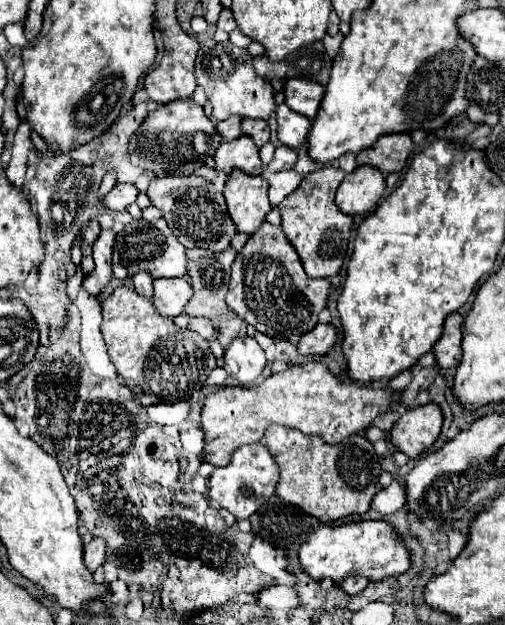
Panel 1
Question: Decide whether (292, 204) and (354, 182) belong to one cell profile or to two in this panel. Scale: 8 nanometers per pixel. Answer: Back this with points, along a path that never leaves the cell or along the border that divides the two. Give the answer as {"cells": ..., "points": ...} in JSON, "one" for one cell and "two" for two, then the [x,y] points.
{"cells":"two","points":[[346,174],[343,182],[337,189],[335,201],[337,207],[343,213],[356,218]]}

